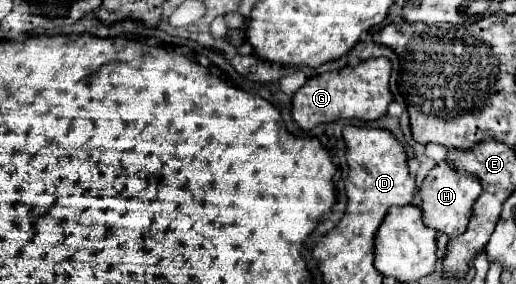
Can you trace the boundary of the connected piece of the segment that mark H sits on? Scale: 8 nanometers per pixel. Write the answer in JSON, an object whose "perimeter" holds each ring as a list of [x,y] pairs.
{"perimeter":[[[445,161],[439,163],[437,167],[431,169],[431,173],[425,177],[419,189],[421,197],[421,211],[423,211],[423,221],[427,227],[445,233],[449,239],[465,233],[467,223],[471,219],[471,209],[475,203],[475,197],[479,197],[481,185],[477,177],[471,175],[459,175],[455,169],[451,169]]]}

